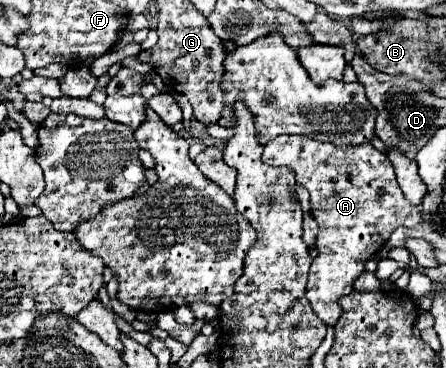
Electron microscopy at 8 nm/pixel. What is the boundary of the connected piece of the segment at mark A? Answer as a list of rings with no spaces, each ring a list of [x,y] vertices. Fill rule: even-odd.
[[[279,136],[267,142],[263,148],[263,162],[269,166],[287,166],[295,172],[297,184],[305,186],[311,194],[311,214],[319,224],[319,234],[315,240],[315,248],[319,256],[311,262],[309,270],[309,282],[307,282],[307,300],[313,308],[313,312],[327,324],[335,326],[335,322],[341,316],[339,298],[353,292],[353,282],[365,272],[365,262],[379,252],[389,236],[399,228],[413,228],[421,222],[421,210],[419,206],[413,206],[403,192],[399,190],[395,172],[391,162],[387,162],[387,156],[373,148],[371,144],[359,144],[359,146],[335,146],[335,144],[321,144],[311,138],[303,136]]]

